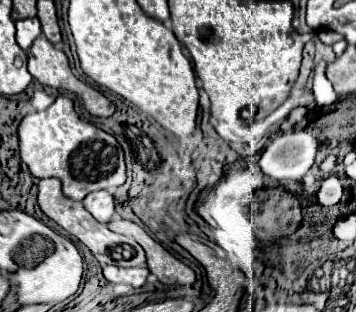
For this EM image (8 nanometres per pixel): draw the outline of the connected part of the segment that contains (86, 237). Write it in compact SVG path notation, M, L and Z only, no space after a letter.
M43 179L39 183L39 207L41 211L51 217L55 223L59 223L65 231L69 231L71 235L75 235L85 247L91 249L91 253L95 255L95 259L101 265L115 265L115 267L139 267L145 265L145 251L143 247L125 235L113 233L107 225L99 223L97 219L93 219L93 215L83 207L81 201L73 201L67 199L61 191L61 181L59 179Z

